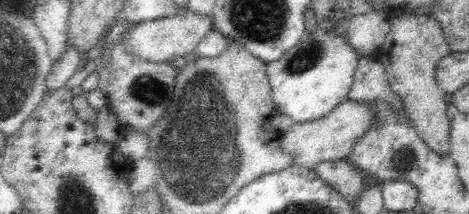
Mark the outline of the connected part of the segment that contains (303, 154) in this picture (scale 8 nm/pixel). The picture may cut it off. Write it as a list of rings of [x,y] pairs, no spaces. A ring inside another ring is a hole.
[[[345,101],[324,118],[293,124],[285,133],[280,134],[280,149],[290,157],[290,166],[304,167],[312,171],[321,162],[346,159],[356,138],[360,138],[360,134],[368,130],[374,118],[373,109],[366,103]]]

